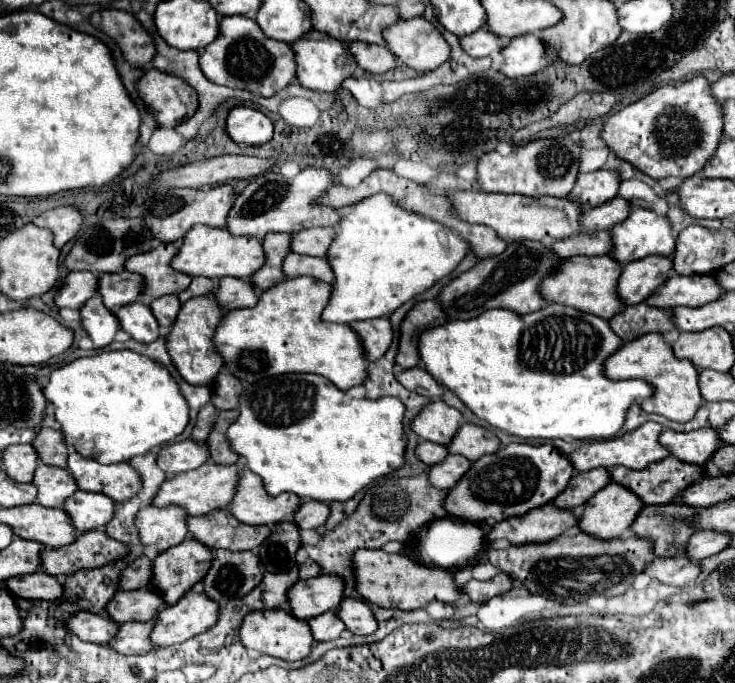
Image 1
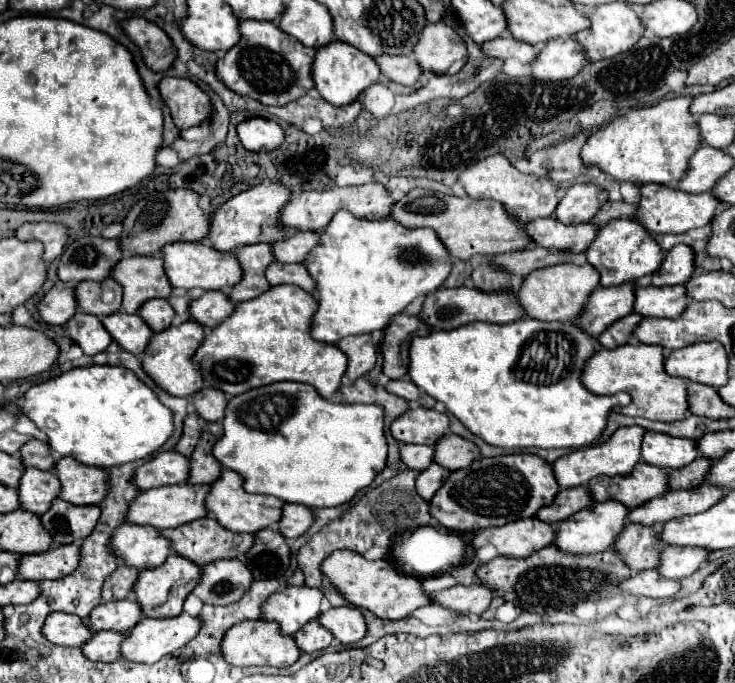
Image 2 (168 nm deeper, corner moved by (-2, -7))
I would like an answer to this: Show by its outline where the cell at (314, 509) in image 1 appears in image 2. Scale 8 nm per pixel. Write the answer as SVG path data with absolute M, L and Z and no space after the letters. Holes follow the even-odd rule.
M284 504L280 522L278 522L278 532L286 538L286 540L294 540L300 534L304 534L308 530L308 526L312 524L312 510L304 508L300 504Z

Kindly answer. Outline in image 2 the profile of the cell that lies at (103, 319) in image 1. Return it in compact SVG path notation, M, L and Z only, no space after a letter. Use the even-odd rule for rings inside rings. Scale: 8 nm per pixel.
M76 312L66 322L66 334L74 344L78 344L84 350L84 354L90 354L90 356L104 352L106 346L112 342L102 322L96 316L90 316L84 312Z

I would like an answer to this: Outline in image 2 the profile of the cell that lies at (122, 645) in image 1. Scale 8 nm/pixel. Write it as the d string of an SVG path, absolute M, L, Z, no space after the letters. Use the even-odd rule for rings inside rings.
M96 632L92 640L84 644L80 650L88 660L94 662L116 662L120 660L120 642L124 640L122 632Z

